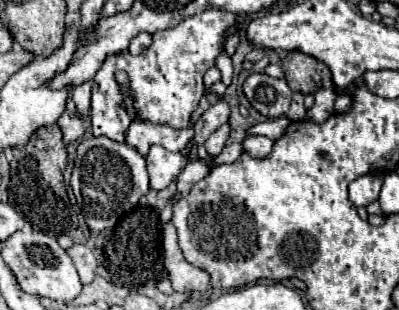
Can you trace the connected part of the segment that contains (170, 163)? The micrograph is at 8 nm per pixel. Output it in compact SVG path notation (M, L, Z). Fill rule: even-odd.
M152 145L146 155L146 167L150 175L150 189L160 191L168 187L184 169L188 159L182 153L170 153L162 145Z

